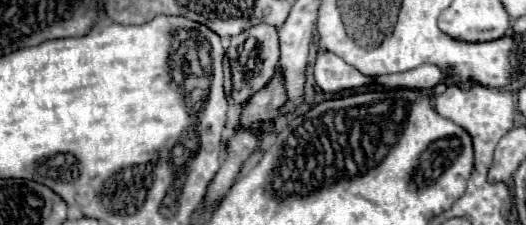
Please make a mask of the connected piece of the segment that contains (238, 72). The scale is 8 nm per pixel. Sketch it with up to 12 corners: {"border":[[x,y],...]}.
{"border":[[277,28],[231,38],[233,96],[249,102],[277,70]]}

